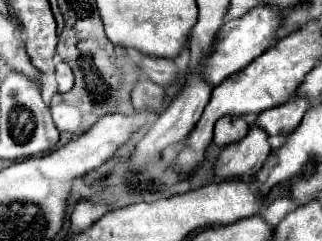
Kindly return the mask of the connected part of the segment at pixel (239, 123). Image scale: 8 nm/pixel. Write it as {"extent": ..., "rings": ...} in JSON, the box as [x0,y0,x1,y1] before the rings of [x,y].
{"extent":[214,117,248,147],"rings":[[[222,117],[214,129],[214,143],[218,147],[232,145],[234,141],[244,139],[248,133],[248,123],[244,117]]]}

